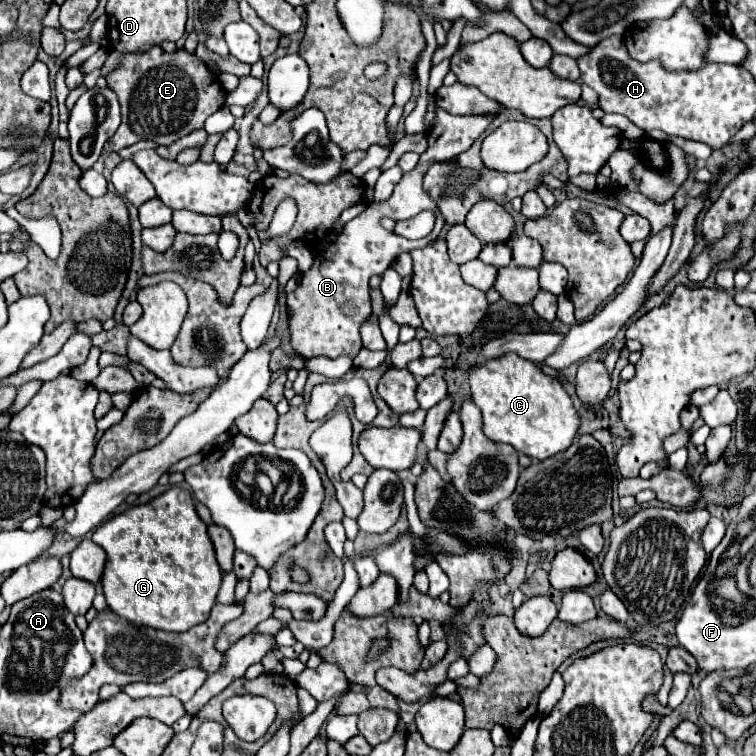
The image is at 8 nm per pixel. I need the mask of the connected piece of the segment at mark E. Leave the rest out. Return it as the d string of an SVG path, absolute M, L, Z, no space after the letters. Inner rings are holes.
M151 47L143 55L123 55L117 69L105 75L107 87L113 89L121 103L121 125L117 133L105 143L107 151L119 151L129 147L141 139L155 141L157 145L171 145L183 135L189 135L195 129L203 127L203 121L223 107L223 89L215 73L207 69L207 65L195 55L187 53L185 49L177 49L175 53L165 53L161 47Z

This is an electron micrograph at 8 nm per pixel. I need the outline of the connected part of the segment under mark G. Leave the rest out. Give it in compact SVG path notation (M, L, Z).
M171 487L169 491L161 493L159 497L155 497L145 505L129 507L127 511L99 525L93 531L91 539L99 547L103 547L107 553L101 587L103 587L107 605L119 617L137 625L149 625L153 629L177 631L177 633L207 621L211 607L215 605L223 573L217 565L215 549L207 535L207 525L199 519L193 505L193 495L187 493L187 489Z

